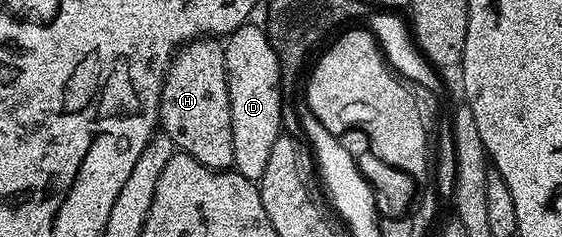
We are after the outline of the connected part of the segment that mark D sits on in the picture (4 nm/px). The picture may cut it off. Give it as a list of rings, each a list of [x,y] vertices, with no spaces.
[[[256,22],[244,23],[224,40],[225,70],[229,81],[231,101],[231,129],[235,141],[233,167],[243,177],[260,181],[267,170],[267,160],[271,158],[271,145],[283,133],[281,127],[281,63],[269,40],[269,32],[264,26],[256,27]]]

